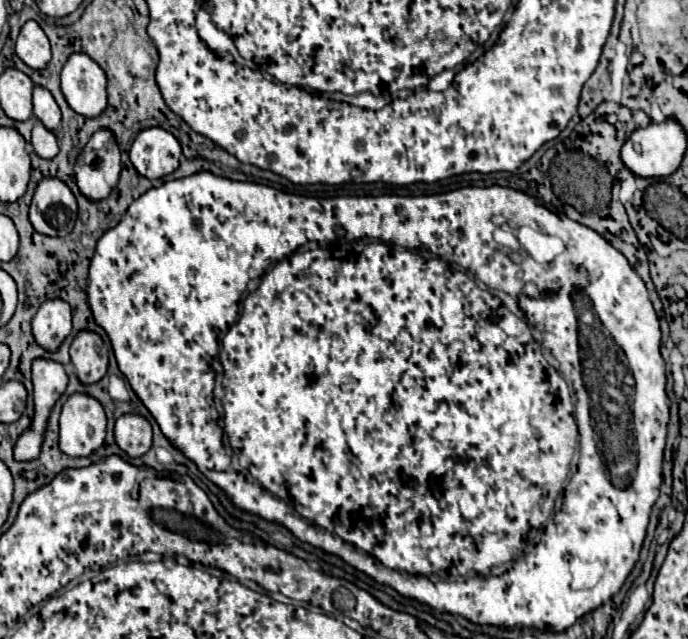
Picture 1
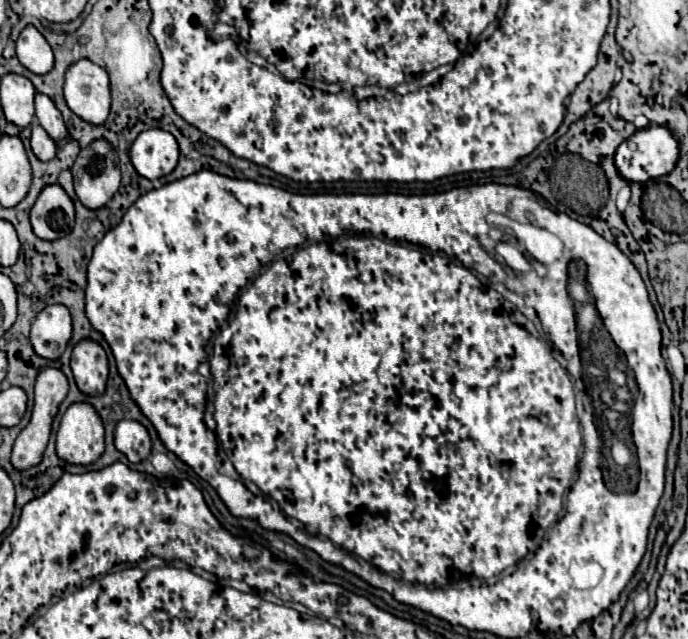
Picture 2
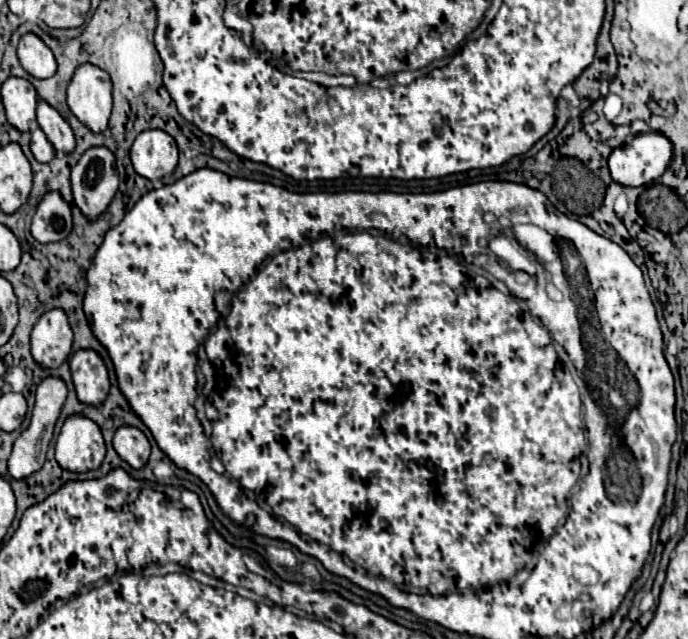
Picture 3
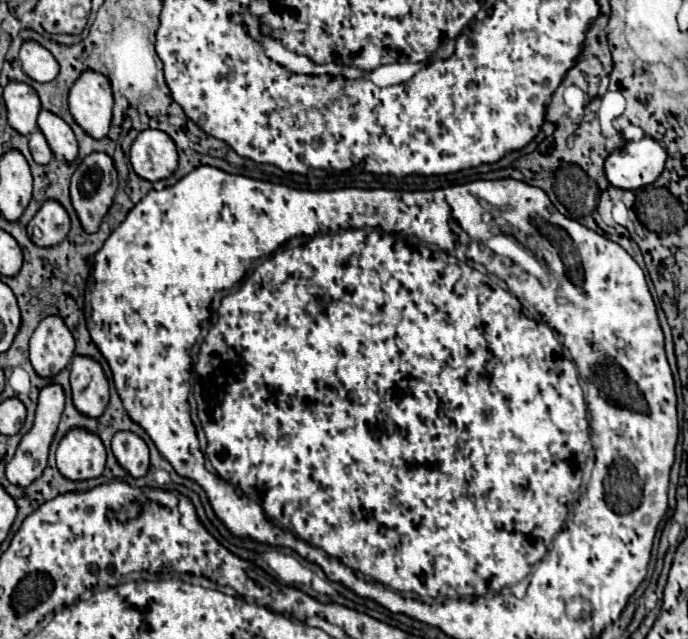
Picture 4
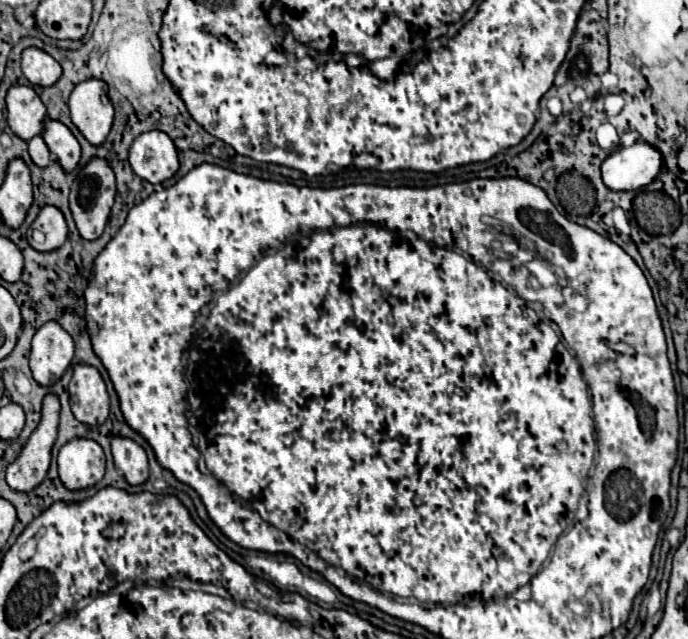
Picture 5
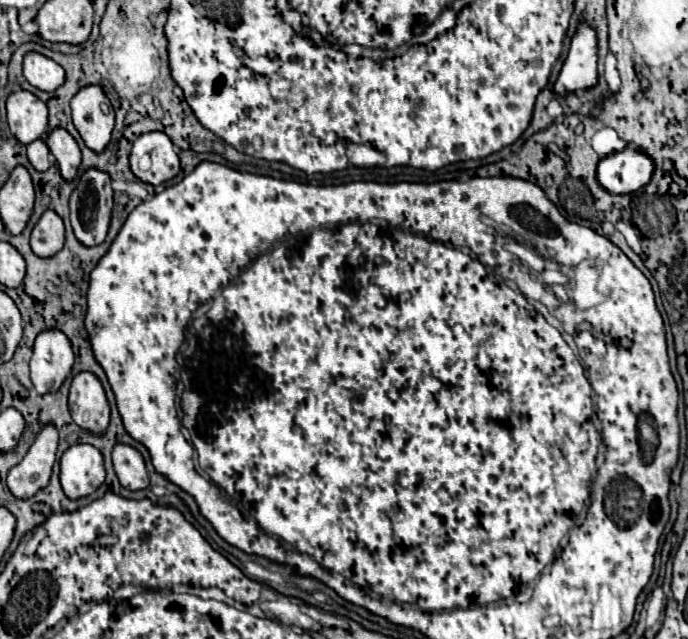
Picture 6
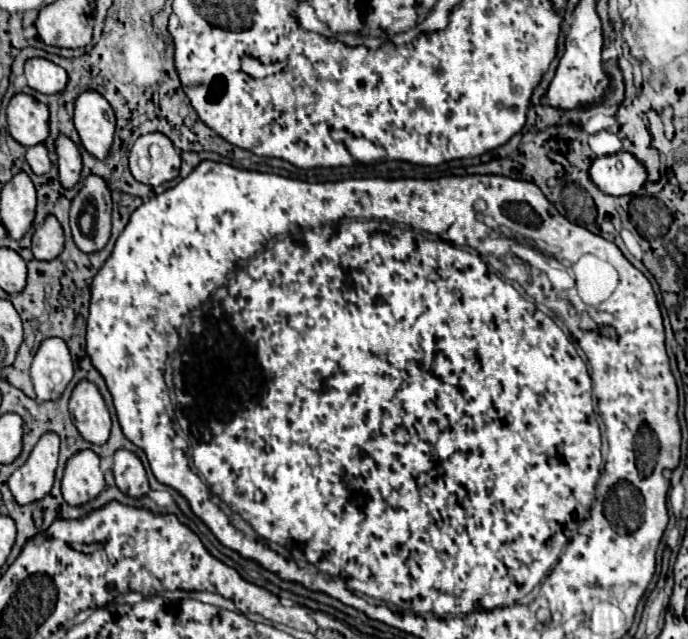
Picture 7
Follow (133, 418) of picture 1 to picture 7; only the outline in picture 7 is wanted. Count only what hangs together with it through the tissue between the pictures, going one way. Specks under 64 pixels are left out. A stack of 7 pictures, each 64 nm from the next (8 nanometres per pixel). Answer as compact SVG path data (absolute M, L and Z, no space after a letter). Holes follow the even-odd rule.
M118 450L114 456L112 472L120 492L128 494L130 498L144 498L150 492L146 470L136 454L128 450Z

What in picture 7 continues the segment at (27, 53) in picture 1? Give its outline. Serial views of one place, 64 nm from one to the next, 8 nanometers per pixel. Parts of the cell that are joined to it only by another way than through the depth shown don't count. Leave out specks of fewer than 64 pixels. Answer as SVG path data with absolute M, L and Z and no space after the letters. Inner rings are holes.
M42 58L28 60L24 74L26 74L28 86L36 92L42 92L42 94L58 94L68 84L66 70L56 66L50 60L42 60Z

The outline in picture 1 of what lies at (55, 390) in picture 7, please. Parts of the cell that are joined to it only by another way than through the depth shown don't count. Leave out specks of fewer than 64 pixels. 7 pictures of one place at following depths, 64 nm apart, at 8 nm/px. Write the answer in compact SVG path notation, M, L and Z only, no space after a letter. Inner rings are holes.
M48 300L32 320L32 334L48 352L56 352L72 330L72 312L64 300Z

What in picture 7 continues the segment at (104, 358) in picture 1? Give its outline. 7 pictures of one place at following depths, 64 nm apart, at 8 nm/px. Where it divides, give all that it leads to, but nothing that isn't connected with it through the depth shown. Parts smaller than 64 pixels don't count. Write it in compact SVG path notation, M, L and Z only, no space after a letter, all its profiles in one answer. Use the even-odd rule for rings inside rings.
M80 382L70 398L70 416L80 436L94 444L102 446L110 436L110 414L108 408L92 382Z

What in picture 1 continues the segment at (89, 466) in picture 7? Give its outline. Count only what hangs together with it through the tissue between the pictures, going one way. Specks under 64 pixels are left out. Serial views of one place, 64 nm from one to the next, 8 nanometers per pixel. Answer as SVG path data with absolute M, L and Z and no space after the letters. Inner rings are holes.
M72 394L60 414L60 452L86 458L104 446L106 416L102 406L84 394Z

